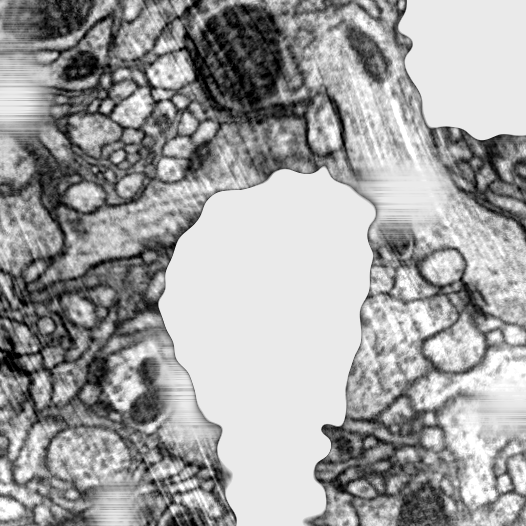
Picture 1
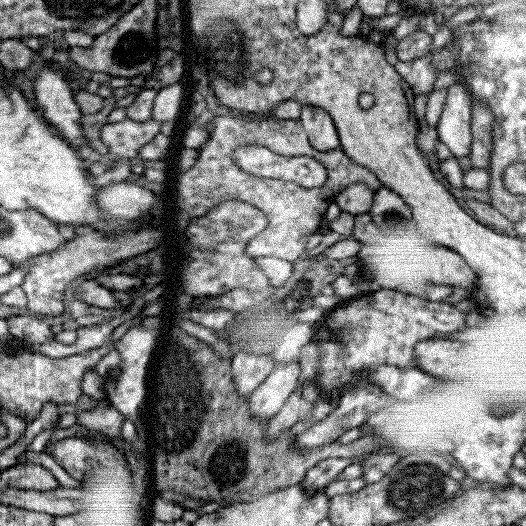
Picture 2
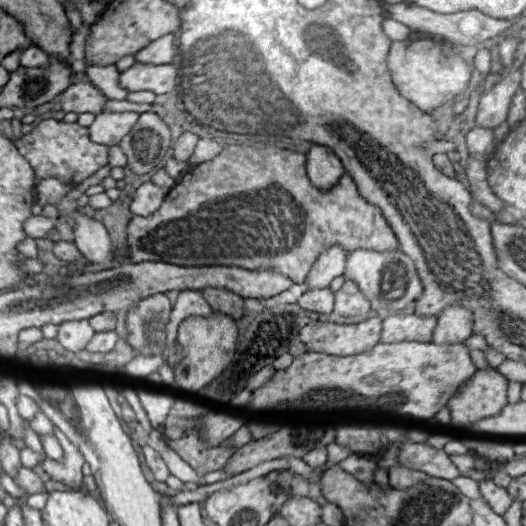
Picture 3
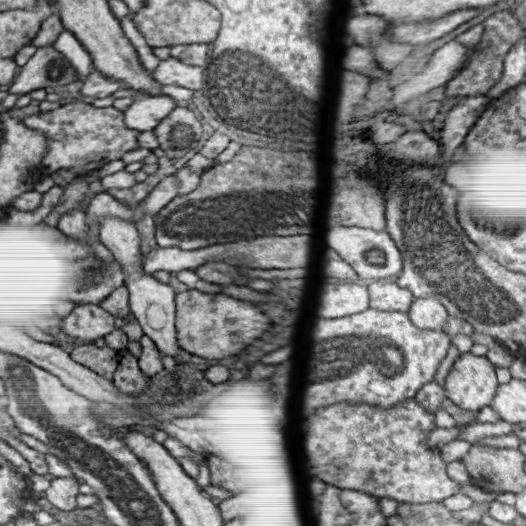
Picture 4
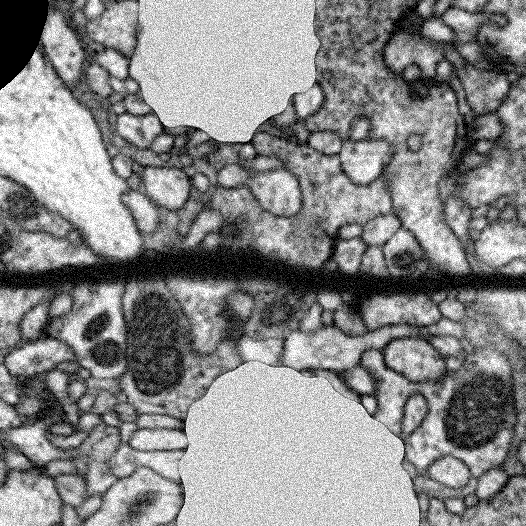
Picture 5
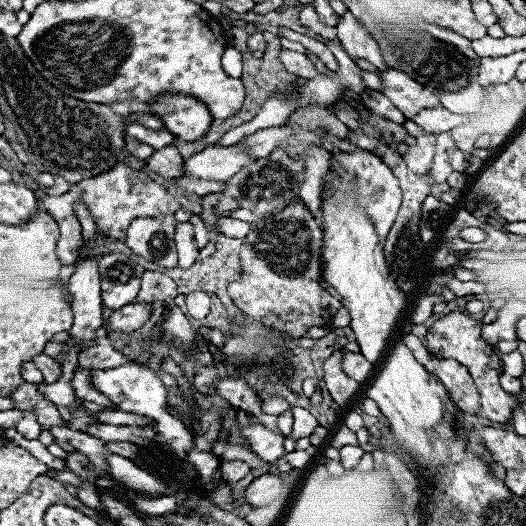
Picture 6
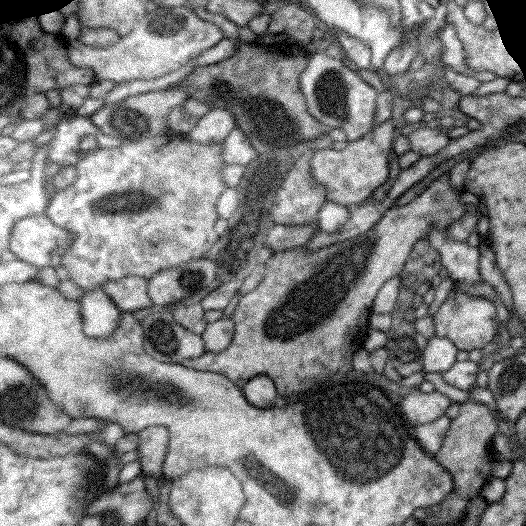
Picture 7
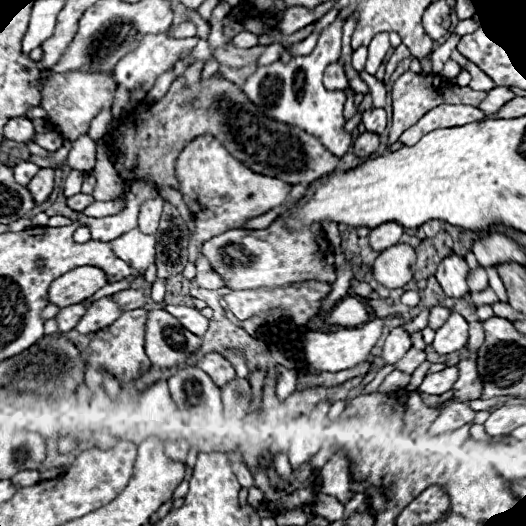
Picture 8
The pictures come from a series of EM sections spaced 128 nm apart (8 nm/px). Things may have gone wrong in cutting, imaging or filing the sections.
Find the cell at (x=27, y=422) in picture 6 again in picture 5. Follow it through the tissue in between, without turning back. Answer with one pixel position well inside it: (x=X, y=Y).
(x=466, y=25)

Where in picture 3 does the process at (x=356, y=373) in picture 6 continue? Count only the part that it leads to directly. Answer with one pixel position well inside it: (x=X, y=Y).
(x=38, y=227)

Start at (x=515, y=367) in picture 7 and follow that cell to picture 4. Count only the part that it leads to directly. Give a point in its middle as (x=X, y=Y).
(x=46, y=69)

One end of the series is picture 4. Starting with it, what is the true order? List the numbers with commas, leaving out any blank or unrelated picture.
4, 3, 7, 1, 2, 5, 8, 6

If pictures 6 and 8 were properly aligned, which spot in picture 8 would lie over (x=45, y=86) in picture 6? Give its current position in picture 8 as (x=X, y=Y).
(x=3, y=357)

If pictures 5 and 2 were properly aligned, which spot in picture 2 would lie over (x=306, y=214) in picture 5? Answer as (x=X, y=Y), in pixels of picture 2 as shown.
(x=286, y=172)

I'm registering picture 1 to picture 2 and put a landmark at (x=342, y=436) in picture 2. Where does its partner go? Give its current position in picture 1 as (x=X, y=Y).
(x=361, y=441)

